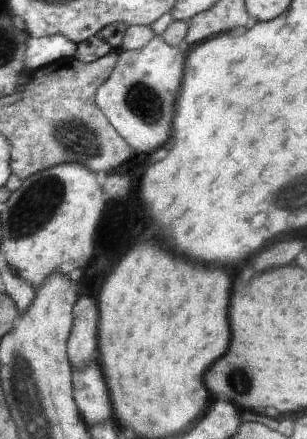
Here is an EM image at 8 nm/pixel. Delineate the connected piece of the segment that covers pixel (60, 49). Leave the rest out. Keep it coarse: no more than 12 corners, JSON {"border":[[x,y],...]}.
{"border":[[61,34],[30,38],[30,70],[74,57]]}

